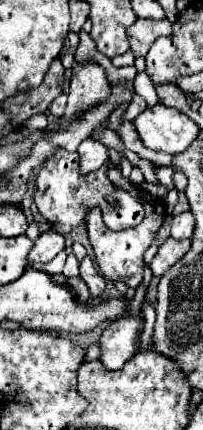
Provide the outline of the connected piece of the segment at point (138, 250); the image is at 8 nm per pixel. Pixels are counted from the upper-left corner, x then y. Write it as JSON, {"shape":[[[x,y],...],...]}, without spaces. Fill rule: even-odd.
{"shape":[[[119,168],[108,170],[108,178],[110,178],[112,183],[116,184],[116,186],[124,188],[126,192],[130,192],[132,196],[136,196],[138,199],[142,198],[146,216],[144,216],[144,220],[142,220],[138,226],[134,226],[134,228],[120,230],[120,232],[110,232],[110,230],[104,226],[104,222],[102,222],[100,208],[92,208],[92,210],[88,212],[88,218],[86,218],[88,240],[90,240],[92,250],[94,250],[94,254],[96,254],[96,262],[98,262],[98,268],[100,268],[102,276],[108,278],[108,280],[114,280],[114,282],[116,282],[116,280],[122,280],[126,286],[136,288],[136,286],[140,284],[140,280],[142,280],[142,272],[144,272],[144,258],[142,258],[142,256],[144,256],[146,248],[152,244],[156,232],[160,230],[160,226],[164,224],[164,218],[166,218],[164,200],[162,198],[160,198],[160,200],[154,199],[151,195],[149,195],[149,197],[147,196],[147,199],[144,195],[141,196],[141,190],[138,192],[136,188],[132,188],[130,180],[122,176]]]}

